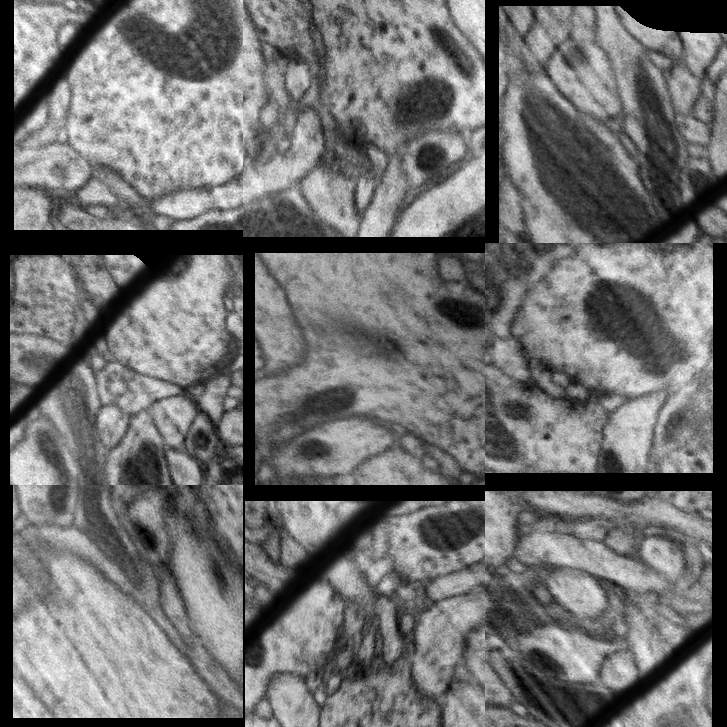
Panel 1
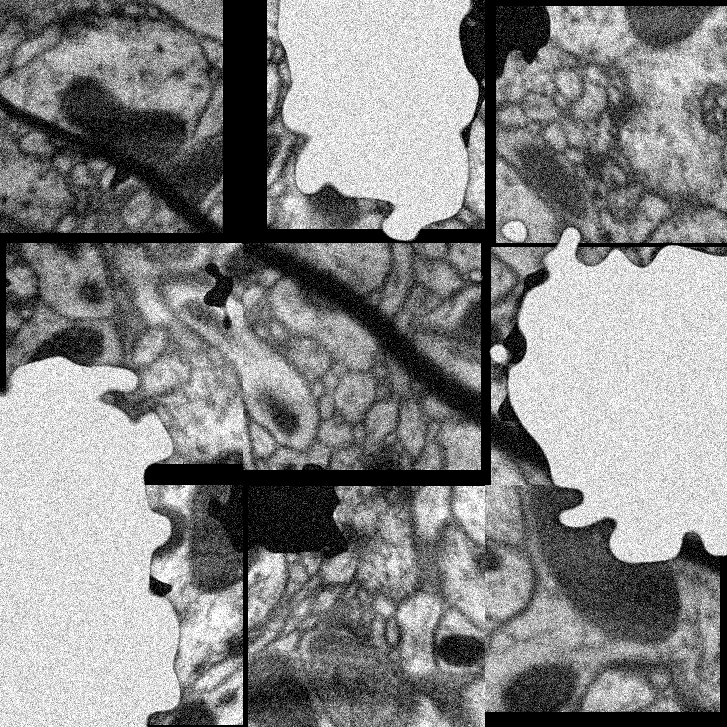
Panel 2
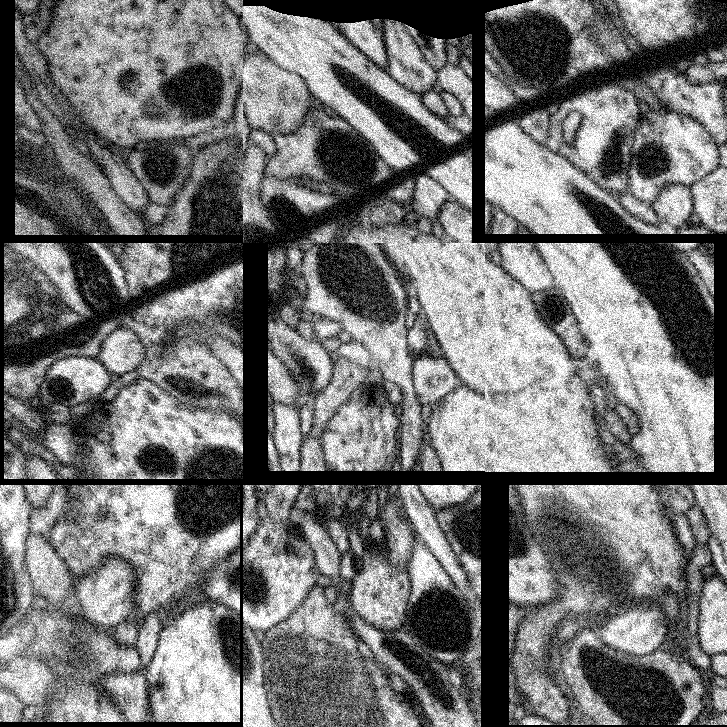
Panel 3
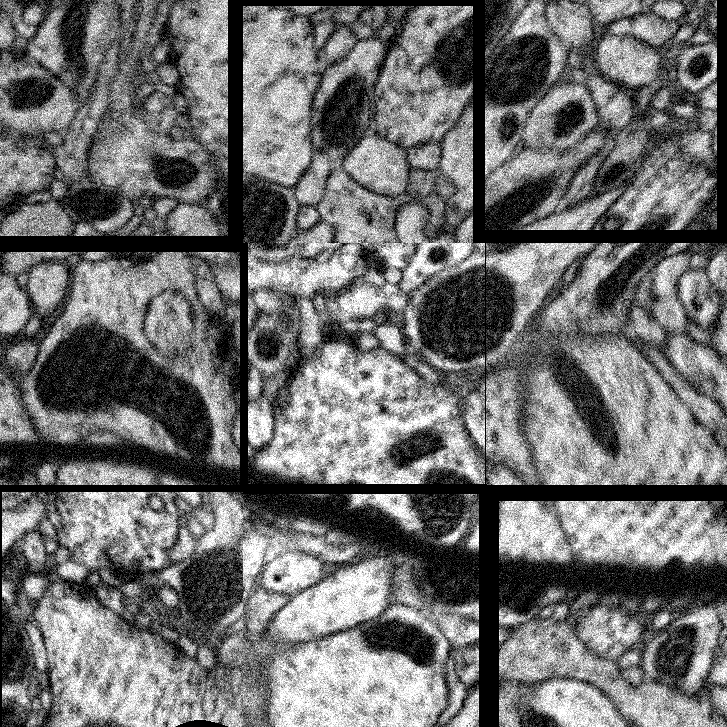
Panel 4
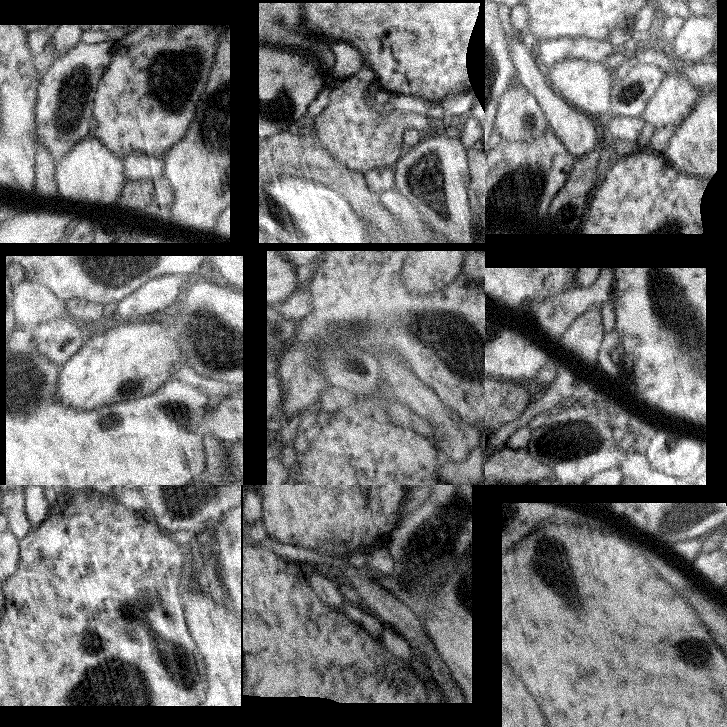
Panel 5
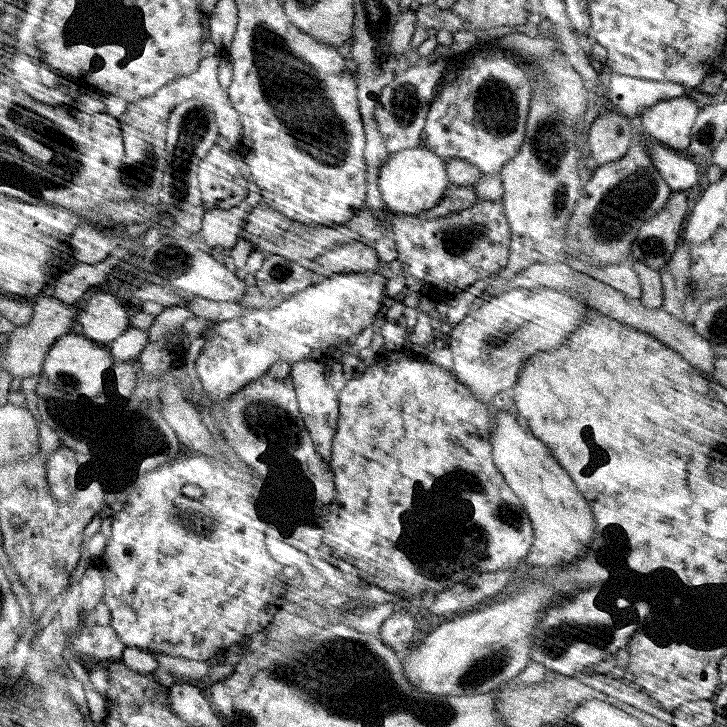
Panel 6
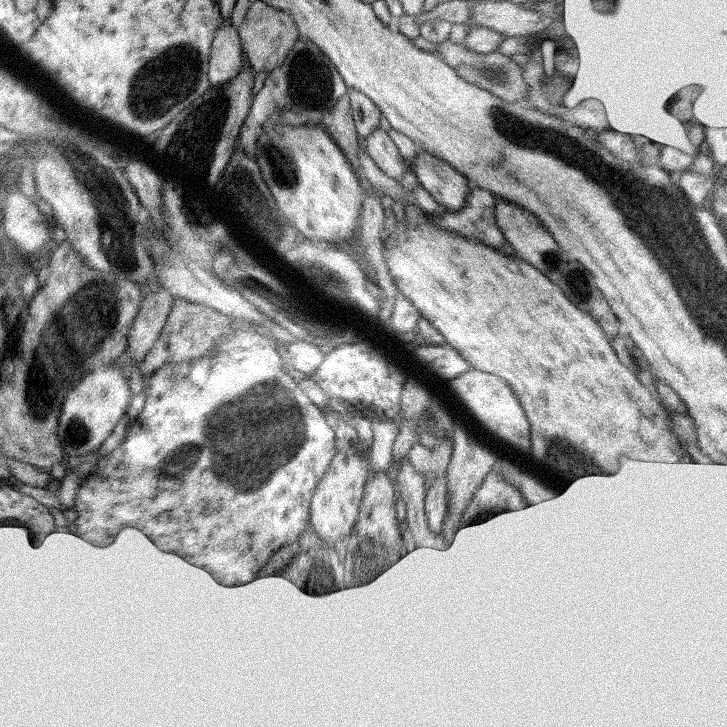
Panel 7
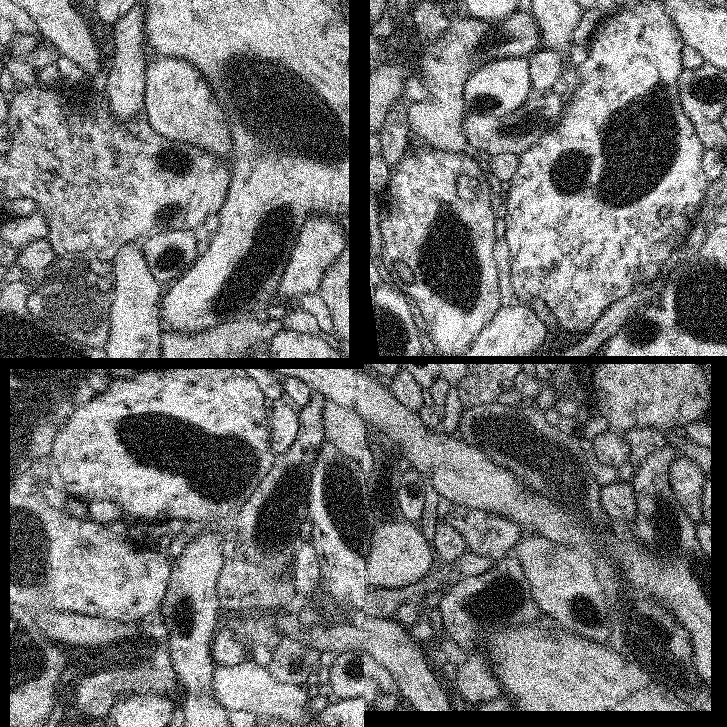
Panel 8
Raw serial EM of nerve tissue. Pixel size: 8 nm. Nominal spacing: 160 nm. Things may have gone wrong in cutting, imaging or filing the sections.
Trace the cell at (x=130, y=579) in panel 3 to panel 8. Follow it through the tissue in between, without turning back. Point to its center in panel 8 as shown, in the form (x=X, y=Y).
(x=511, y=335)

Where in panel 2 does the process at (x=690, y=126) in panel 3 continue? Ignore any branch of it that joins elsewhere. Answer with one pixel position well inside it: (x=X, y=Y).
(x=709, y=230)

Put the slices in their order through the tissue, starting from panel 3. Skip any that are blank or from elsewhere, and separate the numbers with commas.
3, 7, 2, 8, 1, 6, 5, 4

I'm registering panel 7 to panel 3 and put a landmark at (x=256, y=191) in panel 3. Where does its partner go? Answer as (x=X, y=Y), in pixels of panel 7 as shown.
(x=238, y=134)

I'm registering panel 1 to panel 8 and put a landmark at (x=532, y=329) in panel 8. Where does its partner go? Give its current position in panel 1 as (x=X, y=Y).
(x=76, y=163)

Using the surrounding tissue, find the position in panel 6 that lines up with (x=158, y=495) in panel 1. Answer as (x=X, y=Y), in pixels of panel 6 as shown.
(x=651, y=217)

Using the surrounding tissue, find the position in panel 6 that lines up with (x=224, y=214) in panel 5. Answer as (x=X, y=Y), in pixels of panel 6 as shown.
(x=564, y=219)

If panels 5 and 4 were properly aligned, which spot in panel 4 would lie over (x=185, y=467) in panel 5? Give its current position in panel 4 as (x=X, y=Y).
(x=416, y=701)

